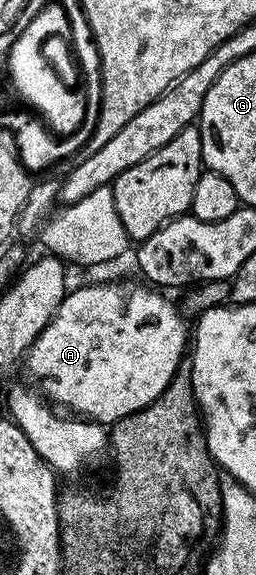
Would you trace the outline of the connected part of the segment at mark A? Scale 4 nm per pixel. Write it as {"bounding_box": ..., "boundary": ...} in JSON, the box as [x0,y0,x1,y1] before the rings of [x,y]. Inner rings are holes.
{"bounding_box":[24,284,188,426],"boundary":[[[86,284],[75,292],[67,291],[56,314],[24,357],[27,370],[42,380],[41,391],[51,405],[103,426],[113,426],[120,418],[151,404],[170,385],[188,352],[188,324],[186,328],[173,302],[165,300],[161,291],[143,287],[126,293],[118,284]]]}

